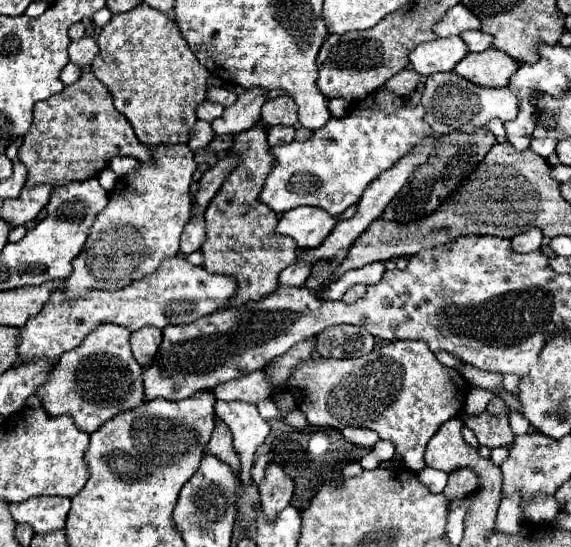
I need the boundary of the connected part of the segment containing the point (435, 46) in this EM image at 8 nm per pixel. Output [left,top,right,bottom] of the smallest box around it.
[408,37,468,77]

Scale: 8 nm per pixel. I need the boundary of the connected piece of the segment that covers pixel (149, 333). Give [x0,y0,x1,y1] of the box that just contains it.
[130,327,162,367]

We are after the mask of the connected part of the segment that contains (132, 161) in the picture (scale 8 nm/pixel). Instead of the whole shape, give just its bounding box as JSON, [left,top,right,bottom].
[110,157,138,177]

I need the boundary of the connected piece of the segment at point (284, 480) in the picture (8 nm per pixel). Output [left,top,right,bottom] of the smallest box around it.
[260,463,294,523]

